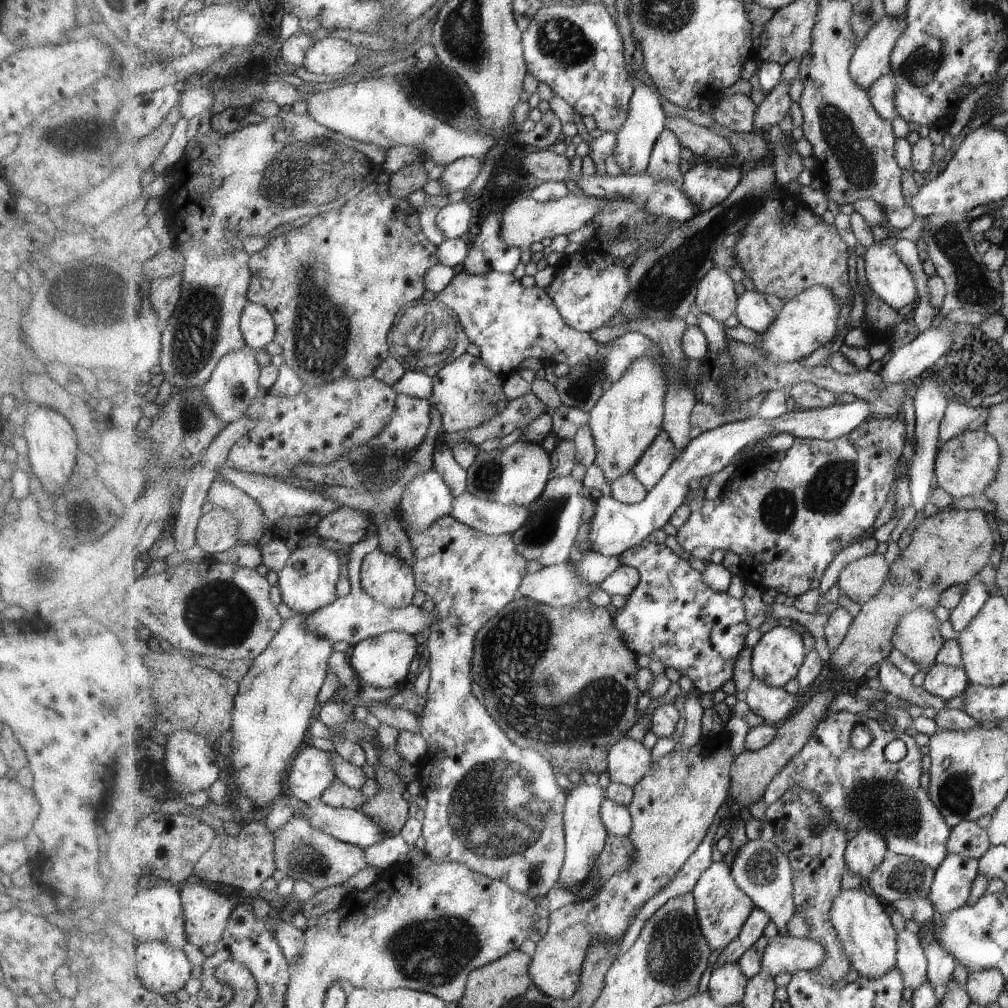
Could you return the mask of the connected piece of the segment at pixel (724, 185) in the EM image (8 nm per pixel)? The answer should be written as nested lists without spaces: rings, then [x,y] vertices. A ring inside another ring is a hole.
[[[702,160],[684,174],[681,185],[697,208],[698,215],[725,202],[742,179],[739,168],[721,167],[716,162]]]

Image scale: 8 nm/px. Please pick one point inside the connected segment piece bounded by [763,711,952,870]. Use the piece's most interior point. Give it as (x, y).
(862, 789)

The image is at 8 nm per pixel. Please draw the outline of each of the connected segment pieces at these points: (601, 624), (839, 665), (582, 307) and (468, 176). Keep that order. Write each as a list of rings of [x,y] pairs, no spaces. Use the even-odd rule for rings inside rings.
[[[516,598],[509,603],[494,619],[489,620],[483,628],[479,630],[475,641],[475,654],[473,660],[472,675],[475,682],[482,687],[482,703],[487,707],[491,716],[500,724],[514,743],[524,749],[535,749],[539,751],[555,768],[559,774],[571,774],[573,771],[585,774],[592,772],[597,776],[608,772],[608,756],[610,750],[619,741],[625,739],[625,734],[640,722],[642,712],[637,709],[639,702],[639,688],[637,688],[637,674],[639,674],[639,664],[637,664],[638,654],[627,648],[623,633],[615,628],[614,616],[605,607],[595,606],[588,599],[576,602],[564,607],[552,607],[544,605],[531,599]]]
[[[980,509],[973,510],[946,510],[931,515],[927,518],[919,518],[918,525],[911,531],[911,542],[904,549],[901,556],[891,563],[891,576],[887,578],[887,584],[882,591],[867,604],[860,607],[859,612],[853,618],[853,624],[848,630],[845,640],[831,654],[830,662],[848,683],[849,691],[859,687],[865,682],[865,674],[871,666],[881,664],[887,660],[893,652],[893,639],[896,628],[907,613],[919,607],[925,607],[931,611],[941,605],[942,594],[952,586],[968,583],[979,576],[980,572],[991,562],[993,548],[995,548],[995,530],[987,522],[987,513]]]
[[[583,245],[580,251],[561,258],[553,268],[556,270],[555,280],[547,292],[571,328],[592,333],[622,312],[631,292],[630,269],[623,266],[623,259]]]
[[[465,157],[448,164],[439,178],[442,187],[447,192],[446,196],[450,192],[464,191],[465,188],[471,186],[473,180],[479,178],[479,174],[483,170],[481,161],[475,157]]]

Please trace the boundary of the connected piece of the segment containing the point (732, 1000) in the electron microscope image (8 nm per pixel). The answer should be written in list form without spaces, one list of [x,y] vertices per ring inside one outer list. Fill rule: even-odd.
[[[727,963],[712,972],[709,994],[723,1006],[739,1004],[744,999],[748,978],[737,963]]]

